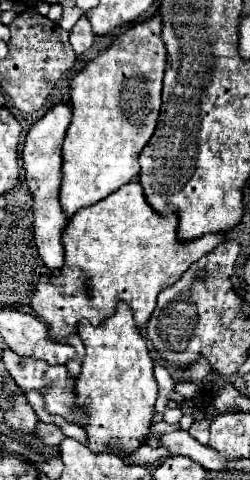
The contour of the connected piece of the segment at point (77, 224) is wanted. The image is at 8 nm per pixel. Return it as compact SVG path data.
M129 182L97 204L79 210L63 230L63 268L51 278L41 278L31 298L31 306L47 322L51 338L67 338L77 330L79 320L101 324L111 316L117 300L125 300L133 310L135 322L143 326L157 304L157 294L175 284L193 262L213 252L225 238L223 232L215 232L195 240L179 240L177 228L177 214L161 216L155 212L145 198L141 182Z

